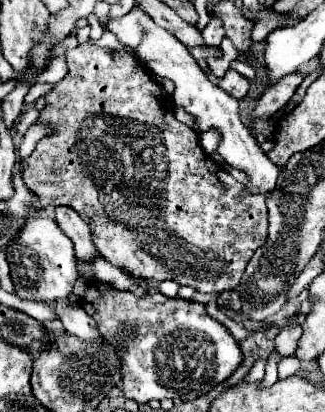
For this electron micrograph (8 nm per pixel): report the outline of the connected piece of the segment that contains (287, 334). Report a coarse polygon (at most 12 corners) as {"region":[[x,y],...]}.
{"region":[[297,313],[287,317],[289,325],[281,327],[275,343],[277,351],[293,357],[301,337]]}

